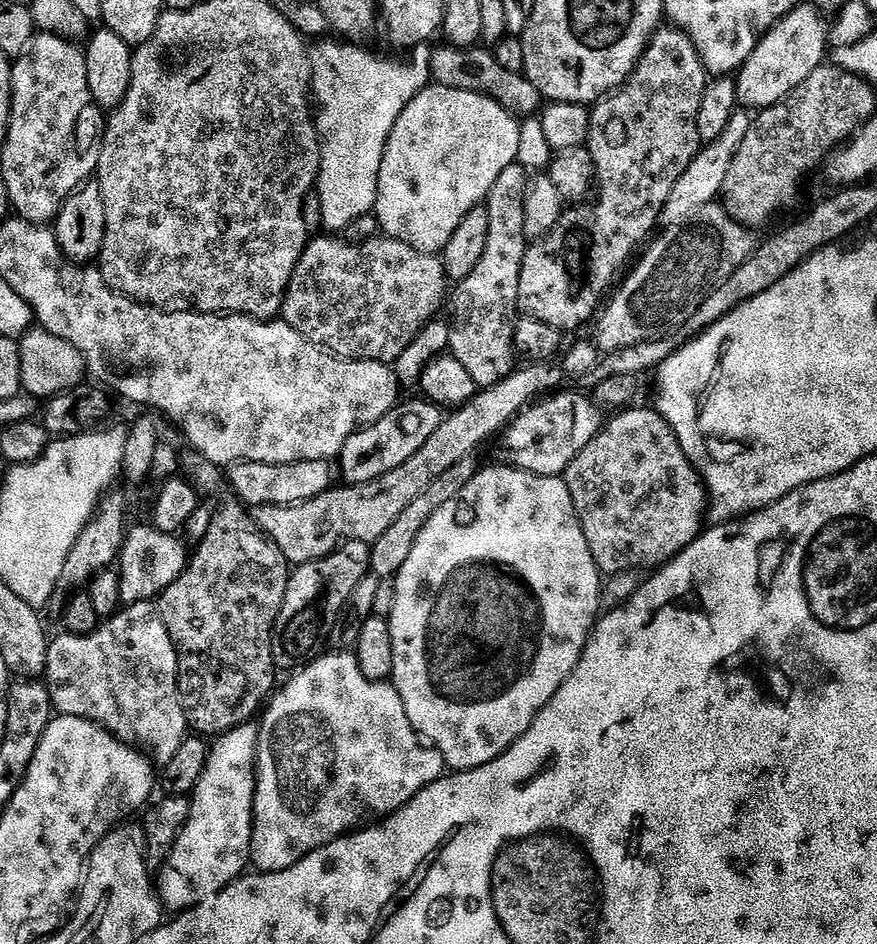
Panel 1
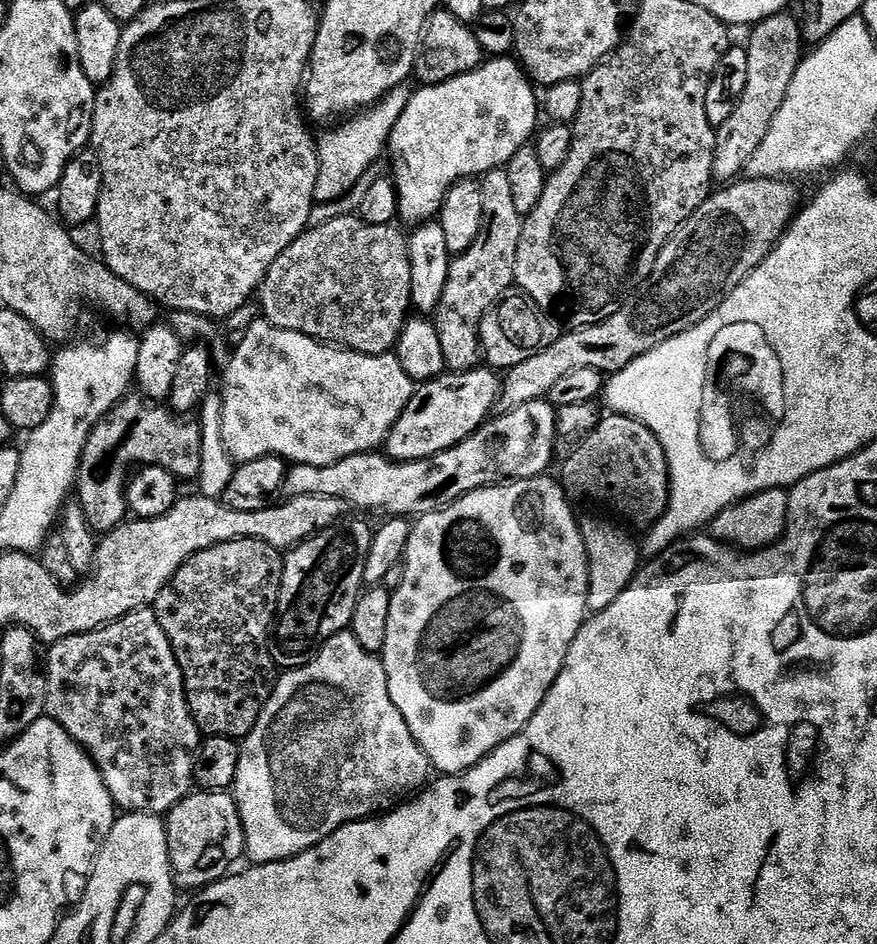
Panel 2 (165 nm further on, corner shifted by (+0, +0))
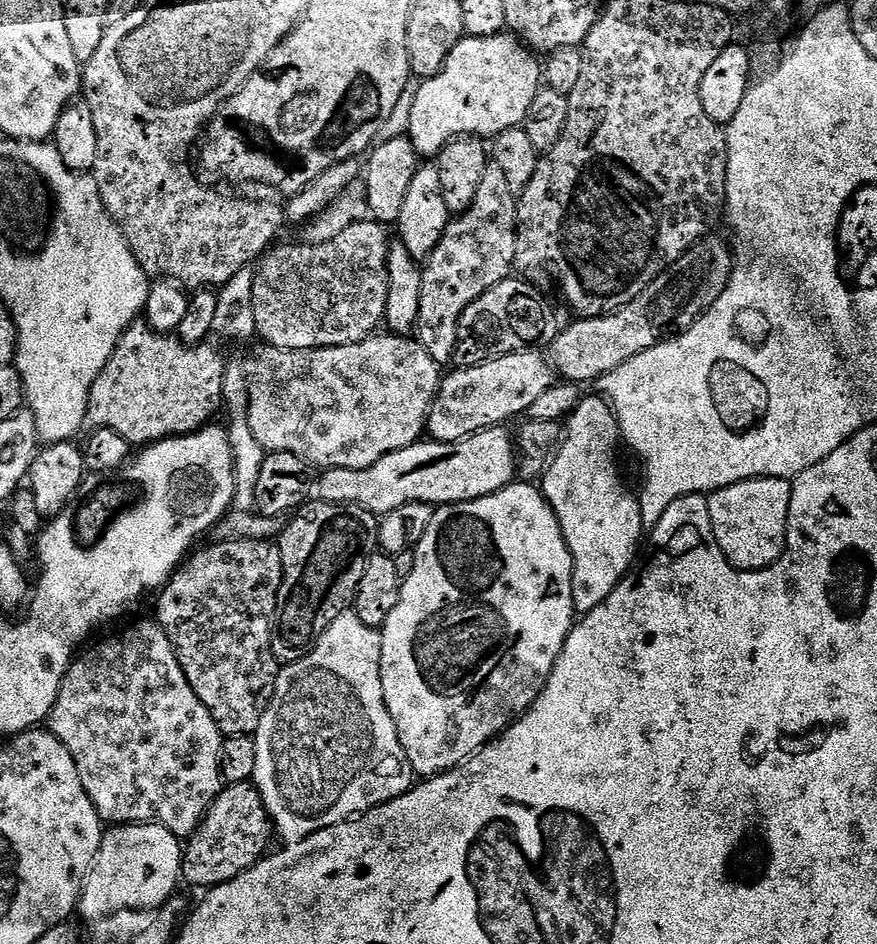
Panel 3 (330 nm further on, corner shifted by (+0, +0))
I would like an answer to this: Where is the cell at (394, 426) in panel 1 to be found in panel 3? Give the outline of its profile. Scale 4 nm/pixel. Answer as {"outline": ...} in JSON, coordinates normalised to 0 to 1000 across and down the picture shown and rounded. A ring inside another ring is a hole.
{"outline":[[[615,372],[592,373],[574,377],[567,381],[555,381],[539,390],[520,390],[515,395],[507,397],[502,405],[502,414],[497,418],[497,426],[488,440],[487,461],[494,466],[505,470],[517,470],[523,466],[531,466],[536,462],[543,462],[546,458],[553,458],[556,453],[569,453],[578,450],[578,445],[587,441],[597,441],[604,430],[609,430],[618,417],[629,410],[632,406],[632,390],[624,380],[616,378]]]}

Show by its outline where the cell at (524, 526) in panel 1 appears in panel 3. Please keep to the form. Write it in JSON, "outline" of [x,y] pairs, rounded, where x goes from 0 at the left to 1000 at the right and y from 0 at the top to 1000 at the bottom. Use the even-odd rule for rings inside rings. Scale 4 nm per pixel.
{"outline":[[[579,513],[561,525],[551,525],[544,530],[534,530],[519,535],[511,556],[502,564],[497,572],[497,582],[488,585],[470,602],[470,607],[460,611],[456,621],[456,637],[449,642],[449,650],[440,655],[436,666],[436,727],[440,748],[452,766],[458,790],[470,808],[470,817],[475,823],[491,824],[504,818],[514,818],[531,805],[538,804],[547,793],[561,787],[571,778],[579,774],[607,745],[620,733],[627,714],[641,693],[648,679],[648,673],[659,657],[655,621],[657,620],[657,596],[652,593],[652,584],[641,564],[641,557],[625,535],[619,520],[607,513]]]}

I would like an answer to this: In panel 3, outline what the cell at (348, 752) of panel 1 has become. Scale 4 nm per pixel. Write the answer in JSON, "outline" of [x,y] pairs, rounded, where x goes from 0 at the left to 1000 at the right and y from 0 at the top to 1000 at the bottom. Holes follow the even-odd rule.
{"outline":[[[398,646],[385,655],[381,655],[381,659],[374,664],[372,672],[367,672],[367,676],[360,681],[360,688],[353,694],[325,702],[320,707],[319,717],[315,720],[315,734],[290,779],[294,790],[294,811],[290,816],[287,826],[300,845],[306,864],[310,868],[314,885],[318,889],[320,886],[325,895],[339,894],[353,888],[363,879],[372,879],[376,875],[385,875],[399,868],[413,864],[424,856],[436,854],[440,850],[463,841],[472,834],[470,808],[458,790],[452,766],[440,748],[438,738],[434,671],[430,666],[417,663],[417,659],[413,659],[413,655],[408,655],[408,650],[404,646]]]}

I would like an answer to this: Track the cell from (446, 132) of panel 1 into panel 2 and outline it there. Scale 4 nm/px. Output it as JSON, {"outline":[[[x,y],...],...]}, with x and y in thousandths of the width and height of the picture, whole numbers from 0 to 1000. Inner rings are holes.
{"outline":[[[583,58],[553,63],[540,75],[503,89],[475,92],[463,117],[458,117],[458,125],[454,125],[440,158],[441,164],[447,164],[445,189],[454,201],[455,232],[462,233],[465,239],[491,234],[501,230],[509,206],[523,191],[547,189],[554,182],[578,176],[582,167],[600,156],[612,139],[613,97],[611,102],[610,95],[602,77]]]}

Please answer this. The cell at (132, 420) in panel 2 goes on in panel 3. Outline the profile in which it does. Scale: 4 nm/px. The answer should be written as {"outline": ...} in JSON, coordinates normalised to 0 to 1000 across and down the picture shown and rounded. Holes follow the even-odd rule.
{"outline":[[[156,341],[141,352],[137,359],[137,365],[132,369],[131,375],[128,377],[123,387],[119,389],[119,395],[109,401],[103,417],[103,426],[100,427],[99,452],[105,456],[117,456],[129,458],[139,464],[144,464],[146,469],[152,472],[168,472],[170,470],[179,470],[182,466],[192,466],[195,462],[216,462],[218,458],[227,458],[229,453],[238,452],[243,448],[242,445],[257,431],[255,427],[255,398],[260,395],[260,386],[255,377],[249,370],[242,365],[242,362],[218,365],[209,359],[202,358],[196,354],[178,352],[166,341]]]}

